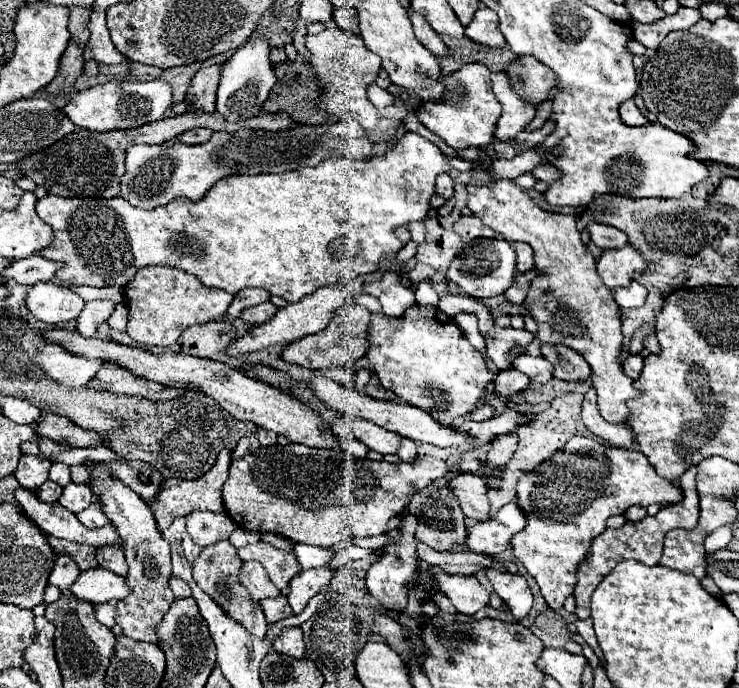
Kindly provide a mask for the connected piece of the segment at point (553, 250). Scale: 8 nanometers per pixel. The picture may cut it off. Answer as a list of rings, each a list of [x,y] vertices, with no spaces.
[[[492,179],[488,185],[466,185],[470,211],[492,227],[506,241],[524,241],[534,249],[536,279],[530,283],[526,301],[522,303],[538,325],[536,341],[540,345],[566,345],[580,353],[592,367],[592,383],[598,391],[600,415],[610,423],[626,423],[626,401],[636,395],[632,379],[622,373],[618,355],[622,347],[620,307],[612,293],[600,283],[596,261],[588,247],[580,241],[576,219],[572,215],[538,209],[532,197],[516,185],[514,179]]]

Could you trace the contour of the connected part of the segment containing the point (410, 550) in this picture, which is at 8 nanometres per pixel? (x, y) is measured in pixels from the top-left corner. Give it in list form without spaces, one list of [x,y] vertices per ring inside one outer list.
[[[406,515],[402,519],[400,531],[402,531],[402,539],[386,545],[384,557],[380,557],[370,567],[370,571],[366,575],[366,587],[368,587],[370,595],[376,601],[380,601],[382,607],[386,607],[388,611],[394,611],[394,613],[400,613],[408,605],[408,589],[418,579],[418,557],[416,557],[416,539],[414,539],[416,519],[414,519],[414,515]]]

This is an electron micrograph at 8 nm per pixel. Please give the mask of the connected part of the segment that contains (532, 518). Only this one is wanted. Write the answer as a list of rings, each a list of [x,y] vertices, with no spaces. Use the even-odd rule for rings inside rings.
[[[572,437],[564,449],[518,481],[518,505],[526,511],[528,525],[512,537],[514,555],[540,585],[546,603],[558,611],[576,585],[576,565],[588,543],[606,529],[606,519],[622,515],[630,505],[678,503],[682,489],[656,473],[646,455],[636,449],[600,445],[588,437]]]

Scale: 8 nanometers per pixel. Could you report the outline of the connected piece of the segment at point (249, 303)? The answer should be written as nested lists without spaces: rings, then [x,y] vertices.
[[[242,289],[240,293],[236,293],[236,299],[232,301],[230,309],[228,309],[228,317],[238,317],[242,309],[248,309],[248,307],[254,307],[254,305],[260,305],[264,301],[270,301],[270,293],[266,289]]]

